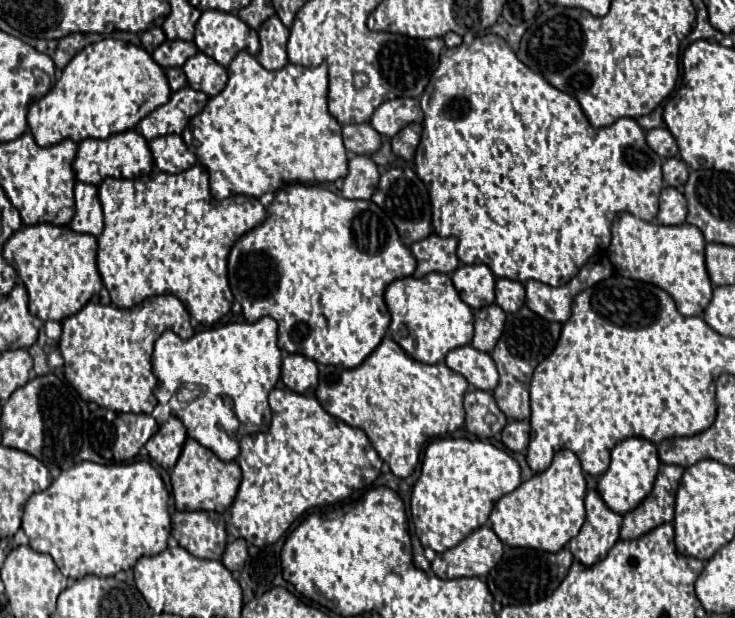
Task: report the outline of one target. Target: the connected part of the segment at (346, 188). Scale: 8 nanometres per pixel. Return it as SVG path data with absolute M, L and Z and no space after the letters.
M354 156L348 162L348 176L344 178L342 196L370 200L378 186L378 168L370 156Z

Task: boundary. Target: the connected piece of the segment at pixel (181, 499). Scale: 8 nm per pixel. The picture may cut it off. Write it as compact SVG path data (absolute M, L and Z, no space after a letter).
M188 438L176 466L170 472L170 480L172 480L172 496L178 510L226 512L234 502L234 496L242 480L242 472L236 462L224 462L214 452L210 452L196 440Z

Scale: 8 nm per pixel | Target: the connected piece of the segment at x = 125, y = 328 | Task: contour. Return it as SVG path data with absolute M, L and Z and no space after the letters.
M172 294L150 296L128 310L90 302L62 322L58 348L64 358L64 376L86 402L96 402L114 412L152 414L158 400L152 394L156 376L152 374L150 360L154 342L166 330L176 332L184 340L194 334L188 310Z

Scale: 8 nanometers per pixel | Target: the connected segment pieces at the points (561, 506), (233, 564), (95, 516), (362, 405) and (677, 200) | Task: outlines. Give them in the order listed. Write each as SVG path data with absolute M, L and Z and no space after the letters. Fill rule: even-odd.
M560 450L548 470L534 474L514 492L496 502L490 514L490 528L506 546L558 552L580 532L584 524L584 496L586 480L578 456L572 450Z
M238 538L238 540L234 540L234 542L230 542L230 544L226 546L226 552L224 552L224 556L222 556L222 564L224 564L230 572L234 572L234 570L242 570L242 568L244 568L246 558L248 558L246 540Z
M80 462L80 464L76 464L76 466L72 466L72 468L68 468L68 470L64 470L54 482L52 482L52 486L50 488L46 488L44 492L38 492L38 494L32 494L30 496L30 500L26 502L26 506L24 506L24 512L22 516L22 530L24 530L26 536L28 536L28 540L30 543L28 545L23 546L32 546L36 552L44 552L44 554L50 554L52 558L54 558L54 562L56 562L56 566L60 568L60 572L62 572L62 576L68 580L68 586L70 584L69 580L78 580L79 578L84 578L84 576L88 576L88 574L94 574L94 576L114 576L114 574L118 574L120 570L130 570L130 568L134 568L134 564L142 558L142 556L156 556L156 554L160 554L166 546L168 546L168 538L171 536L172 531L172 522L171 515L168 514L168 492L166 492L166 488L164 488L164 482L162 478L160 478L160 474L148 464L148 462L128 462L128 464L108 464L108 466L102 466L102 464L94 464L94 462Z
M386 336L380 342L380 346L358 368L340 370L338 366L322 366L322 364L318 368L320 368L320 384L316 398L322 404L322 408L326 408L330 416L354 428L362 428L370 438L372 446L376 448L378 456L390 466L392 474L398 478L410 476L410 472L418 462L420 450L426 446L428 440L452 434L464 424L462 400L468 390L466 378L450 370L444 362L438 364L416 362L414 358L406 356L406 352L402 352L402 348L390 336Z
M664 188L660 194L660 212L656 216L660 224L684 224L686 222L686 198L676 188Z

